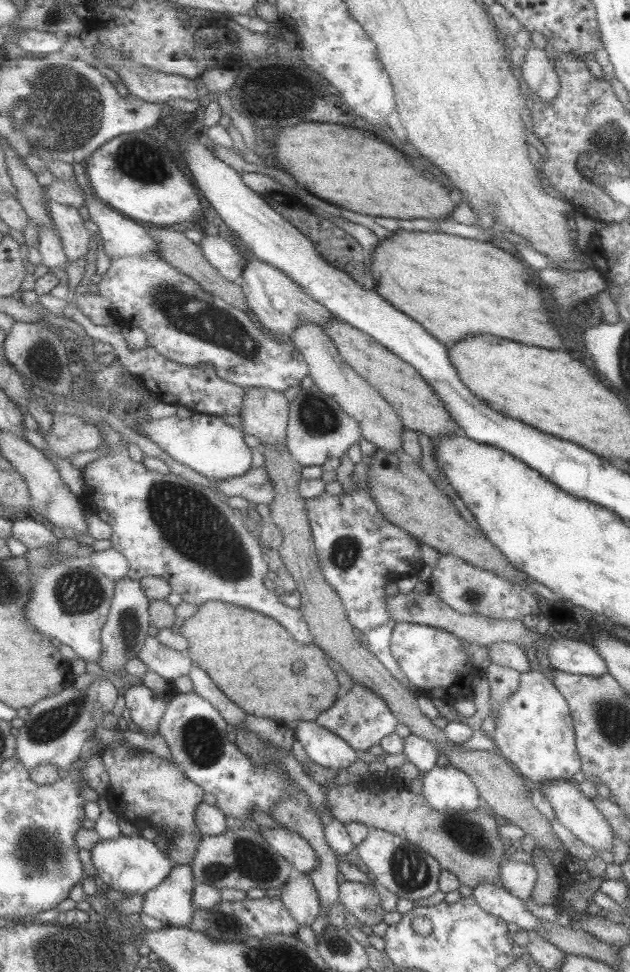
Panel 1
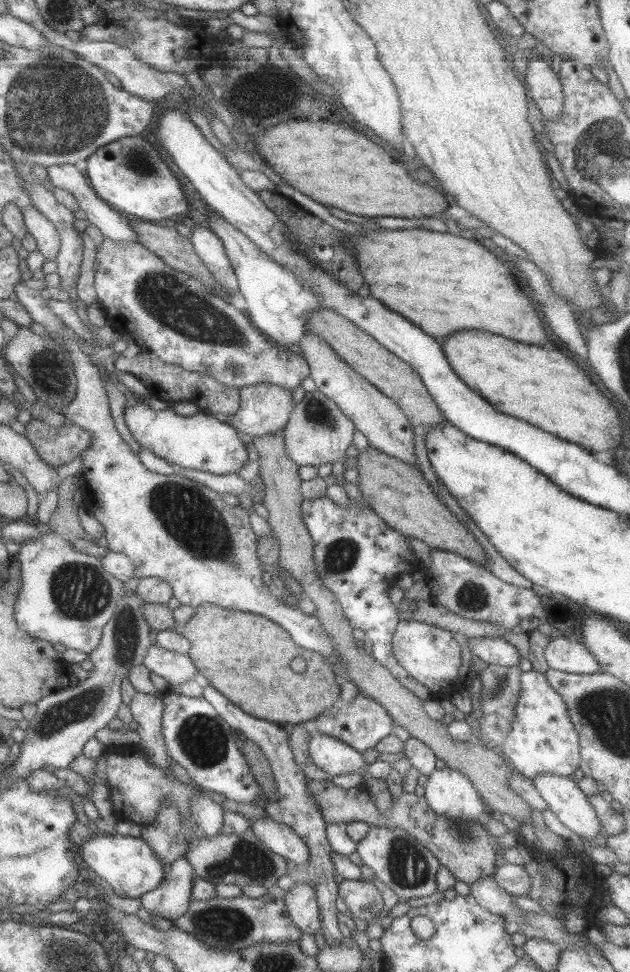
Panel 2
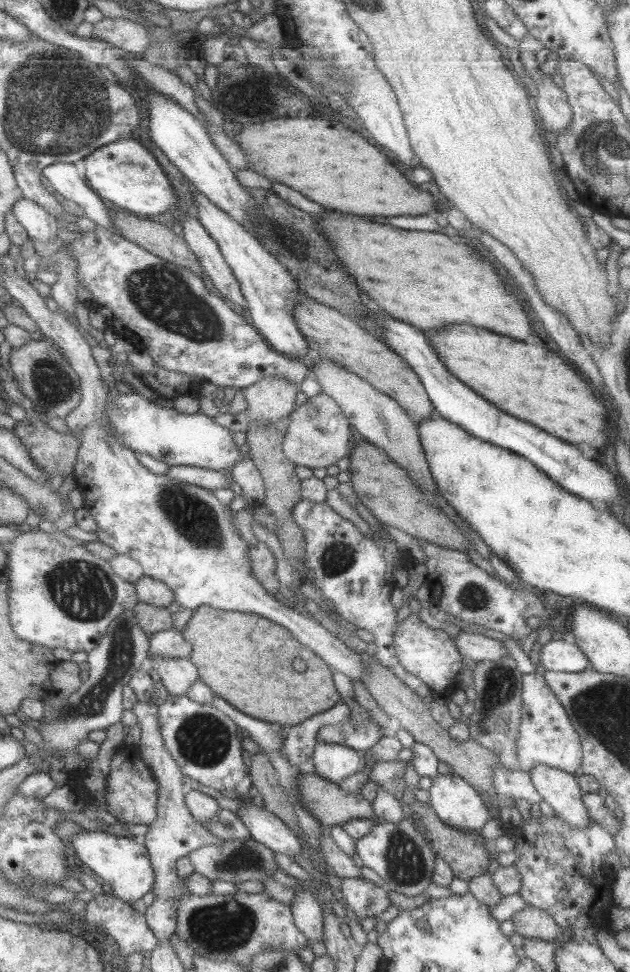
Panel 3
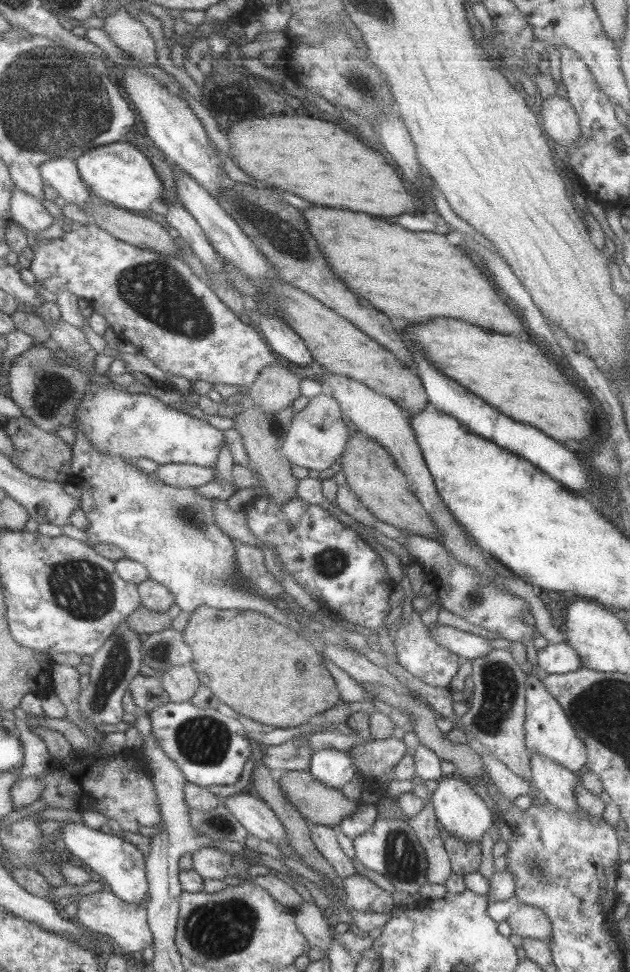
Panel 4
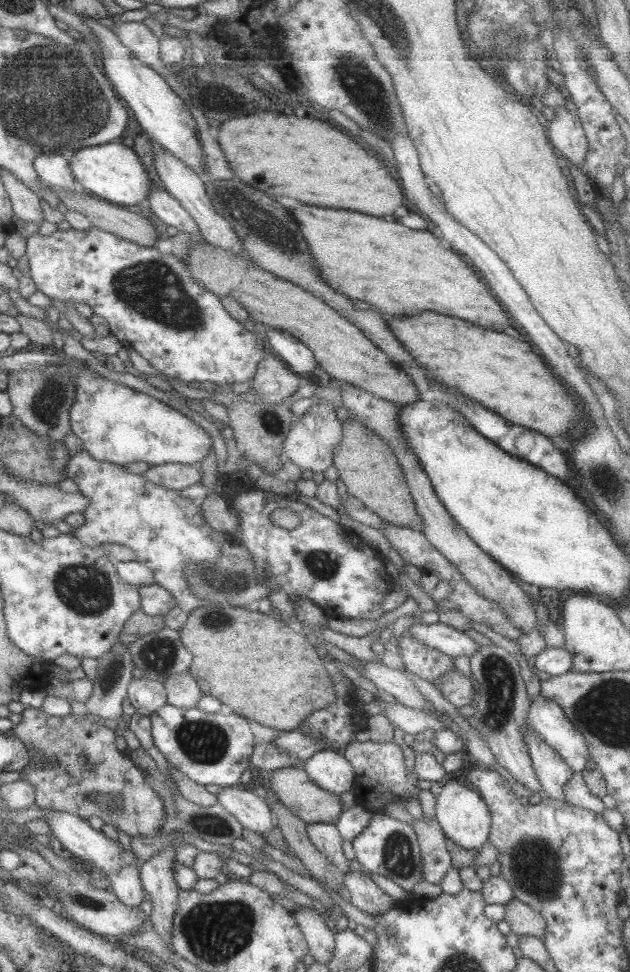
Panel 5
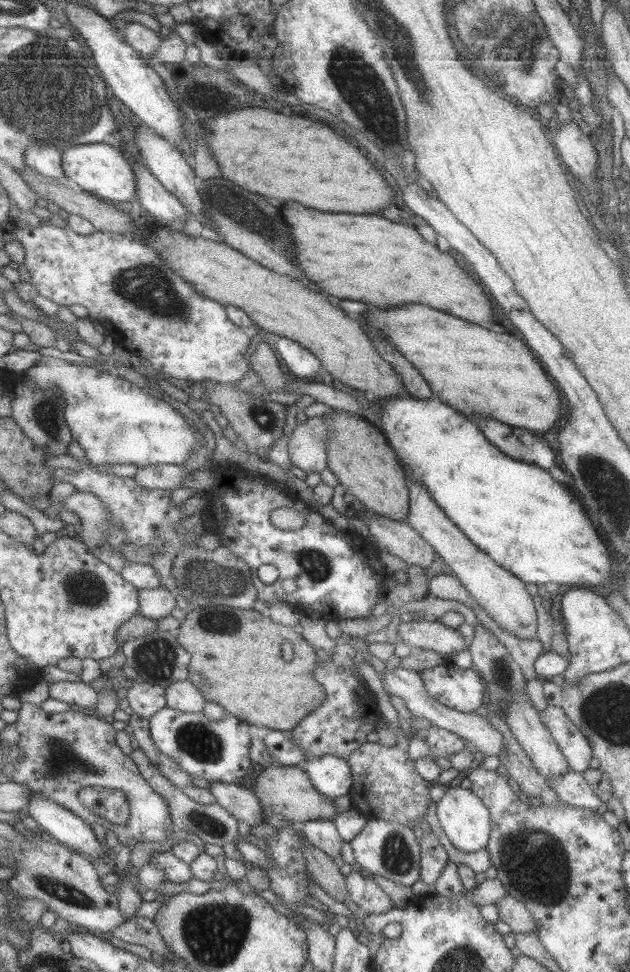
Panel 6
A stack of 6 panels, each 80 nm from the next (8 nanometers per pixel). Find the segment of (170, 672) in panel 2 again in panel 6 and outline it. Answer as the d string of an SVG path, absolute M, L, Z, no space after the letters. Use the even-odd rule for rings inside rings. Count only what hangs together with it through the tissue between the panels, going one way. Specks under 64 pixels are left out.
M187 679L171 683L164 689L166 706L181 712L202 712L206 700Z

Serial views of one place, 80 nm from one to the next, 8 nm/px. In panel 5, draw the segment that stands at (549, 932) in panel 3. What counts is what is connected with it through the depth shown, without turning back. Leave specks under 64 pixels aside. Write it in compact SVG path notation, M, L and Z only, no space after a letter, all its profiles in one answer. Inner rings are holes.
M516 898L509 899L504 904L504 920L511 933L520 936L531 936L542 939L545 936L545 921L538 912L529 905L519 902Z

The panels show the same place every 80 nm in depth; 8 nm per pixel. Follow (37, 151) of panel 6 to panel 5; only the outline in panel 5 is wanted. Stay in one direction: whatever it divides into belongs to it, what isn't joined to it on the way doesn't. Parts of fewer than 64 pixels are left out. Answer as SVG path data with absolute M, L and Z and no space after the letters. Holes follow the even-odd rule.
M41 153L35 157L34 167L45 184L51 183L60 189L75 192L72 186L75 180L65 157L57 153Z

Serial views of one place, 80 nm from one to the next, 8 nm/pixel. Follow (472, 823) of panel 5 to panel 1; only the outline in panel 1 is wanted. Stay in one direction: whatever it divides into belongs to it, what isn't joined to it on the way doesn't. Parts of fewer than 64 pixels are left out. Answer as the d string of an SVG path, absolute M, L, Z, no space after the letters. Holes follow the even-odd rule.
M449 764L435 765L422 779L422 795L433 810L471 812L482 807L473 781Z

